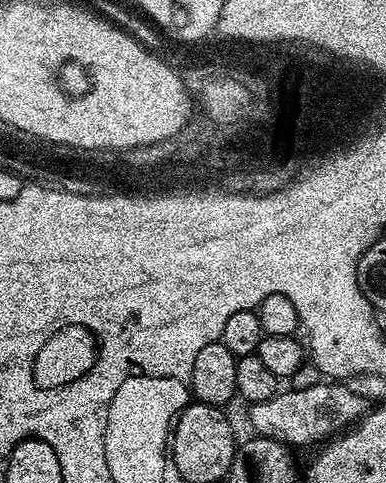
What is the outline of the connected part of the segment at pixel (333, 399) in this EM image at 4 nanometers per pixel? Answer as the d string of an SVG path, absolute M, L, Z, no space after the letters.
M324 384L328 385L308 385L305 389L288 389L285 393L277 391L270 399L255 402L248 413L251 432L289 447L315 446L345 432L364 416L366 404L354 390L344 386L347 384Z

